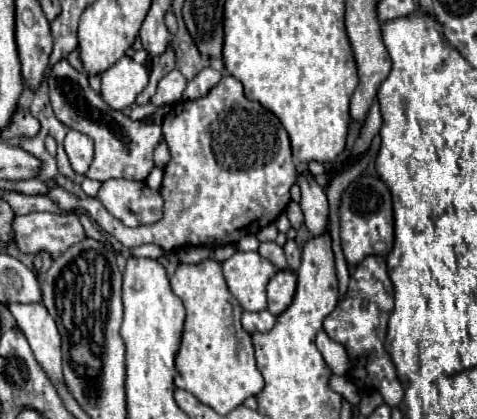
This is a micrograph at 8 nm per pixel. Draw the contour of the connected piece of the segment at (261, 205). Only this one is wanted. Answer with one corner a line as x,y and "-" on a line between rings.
223,75
221,81
203,97
193,101
179,101
171,107
171,111
163,119
163,139
169,145
171,161
163,169
163,199
165,199
165,215
161,221
143,227
125,227
117,221
99,199
91,197
75,197
63,187
53,187
47,197
65,211
83,209
99,223
99,227
121,241
125,247
133,249
145,243
155,243
165,251
177,251
187,245
193,247
209,247
217,249
221,245
237,243
245,235
255,235
269,223
273,223
289,205
289,189
297,181
297,169
291,157
291,141
281,125
281,121
265,107
255,101
249,101
243,93
241,81
231,75

